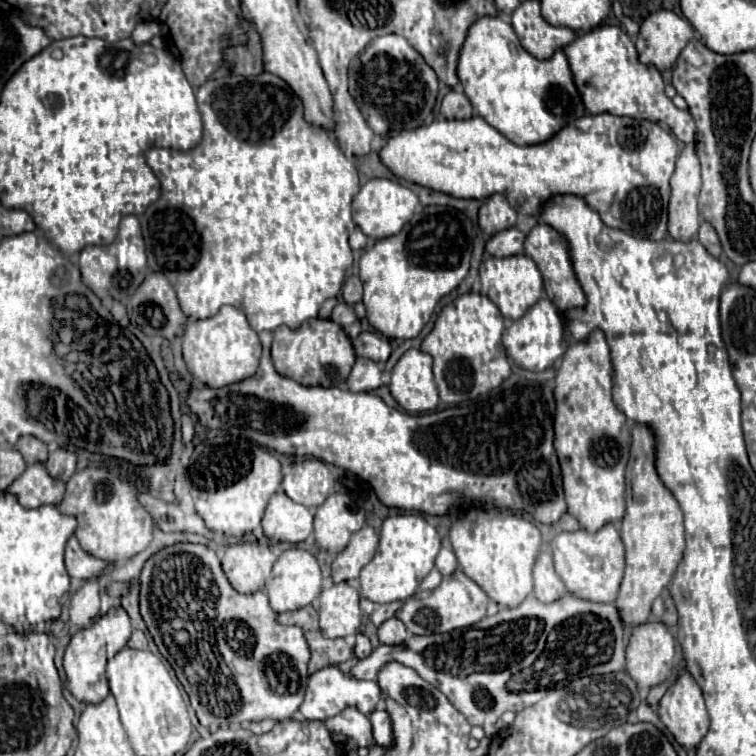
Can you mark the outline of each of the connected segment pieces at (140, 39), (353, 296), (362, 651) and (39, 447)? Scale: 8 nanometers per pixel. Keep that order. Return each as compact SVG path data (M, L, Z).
M142 23L142 25L136 25L136 29L130 37L136 45L142 45L142 43L148 43L154 37L154 33L156 33L156 29L152 23Z
M356 275L346 279L346 283L342 287L342 297L348 305L356 305L358 301L362 301L362 281Z
M358 633L356 635L356 647L354 647L354 655L362 661L362 659L366 659L368 655L370 655L370 651L372 651L372 645L370 645L370 641L368 641L368 637L366 635L362 635L362 633Z
M20 437L18 443L16 443L16 449L22 453L24 461L28 465L32 463L44 463L46 457L48 457L48 451L46 451L46 443L36 439L36 437Z

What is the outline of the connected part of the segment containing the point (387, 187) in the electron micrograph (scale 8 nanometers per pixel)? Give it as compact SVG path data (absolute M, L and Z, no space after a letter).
M370 179L368 183L362 185L362 189L356 193L352 201L352 217L366 237L378 241L384 237L398 235L414 215L416 205L418 205L418 197L412 189L390 179Z

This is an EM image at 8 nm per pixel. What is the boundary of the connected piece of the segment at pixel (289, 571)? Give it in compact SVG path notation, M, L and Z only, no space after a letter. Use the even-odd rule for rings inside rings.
M298 547L282 551L278 561L274 563L272 577L266 585L266 589L268 589L268 597L270 597L270 607L276 613L296 611L300 607L310 605L322 591L322 573L320 573L320 565L318 565L316 557L310 551L298 549Z

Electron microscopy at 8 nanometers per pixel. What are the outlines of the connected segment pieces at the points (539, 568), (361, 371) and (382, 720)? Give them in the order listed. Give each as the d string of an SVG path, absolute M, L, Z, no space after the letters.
M540 551L540 555L536 557L532 575L534 575L534 595L542 603L552 603L566 593L562 579L554 571L550 551Z
M358 357L348 379L346 379L346 385L348 385L348 391L352 393L360 393L360 391L374 391L382 385L382 379L380 379L380 369L374 361L366 361L366 357Z
M384 709L374 711L370 715L372 721L372 733L374 733L374 741L382 747L390 747L392 745L392 725L390 725L390 717Z

